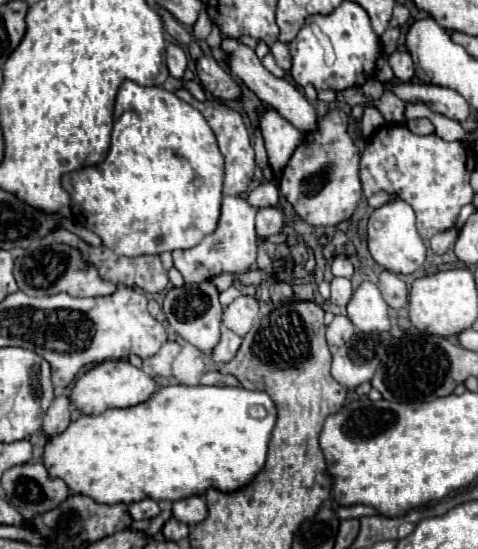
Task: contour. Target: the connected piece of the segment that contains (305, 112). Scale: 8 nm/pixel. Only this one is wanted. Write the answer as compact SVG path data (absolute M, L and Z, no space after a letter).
M224 39L222 41L222 49L224 49L224 53L230 55L230 71L232 71L232 75L238 77L250 91L254 91L262 103L274 107L282 117L286 117L304 135L310 133L310 129L314 129L314 125L318 125L318 111L316 111L316 107L302 95L302 91L294 83L290 83L286 79L274 77L260 63L260 59L256 57L254 49L246 47L246 45L240 45L236 39Z

